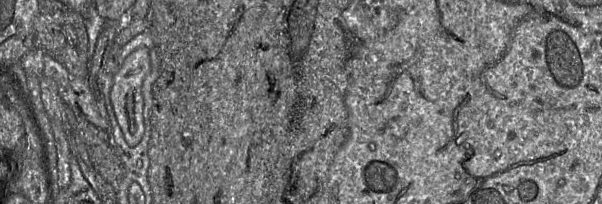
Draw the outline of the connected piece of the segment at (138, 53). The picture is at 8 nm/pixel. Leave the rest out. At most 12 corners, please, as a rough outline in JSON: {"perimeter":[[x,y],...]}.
{"perimeter":[[140,47],[113,75],[110,99],[130,147],[144,134],[142,84],[149,49]]}

